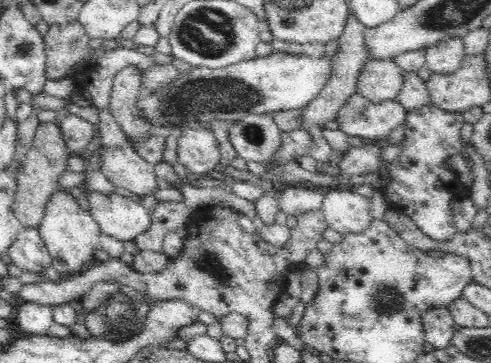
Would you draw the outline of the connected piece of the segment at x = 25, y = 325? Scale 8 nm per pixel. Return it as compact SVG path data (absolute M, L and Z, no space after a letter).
M17 302L18 328L30 335L48 335L48 330L54 324L53 308L49 305Z

